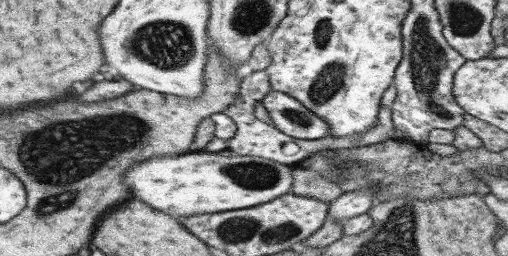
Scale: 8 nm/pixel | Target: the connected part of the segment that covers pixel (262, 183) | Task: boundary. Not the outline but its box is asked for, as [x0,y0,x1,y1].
[124,150,293,220]

